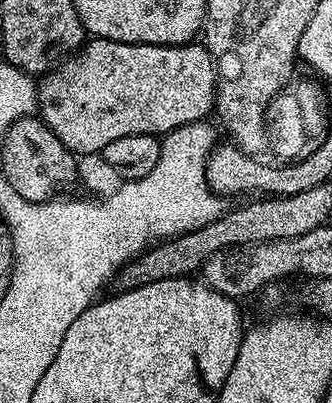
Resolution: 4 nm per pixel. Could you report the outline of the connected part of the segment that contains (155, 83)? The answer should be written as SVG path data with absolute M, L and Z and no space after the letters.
M103 37L87 40L77 53L65 58L37 82L38 108L46 122L75 155L101 154L108 143L124 139L124 135L165 135L182 125L206 121L216 109L218 75L205 44L129 45Z

